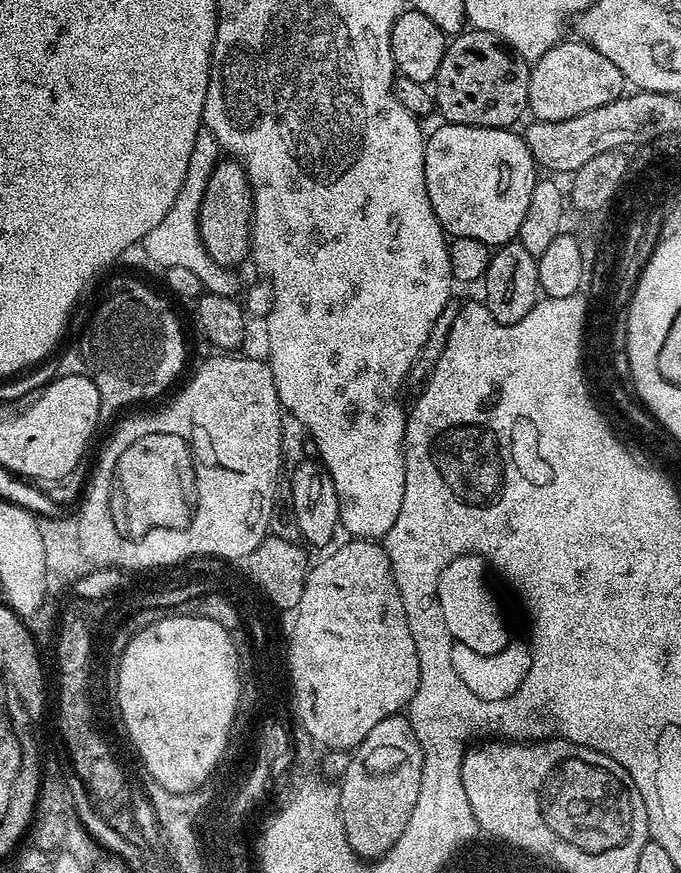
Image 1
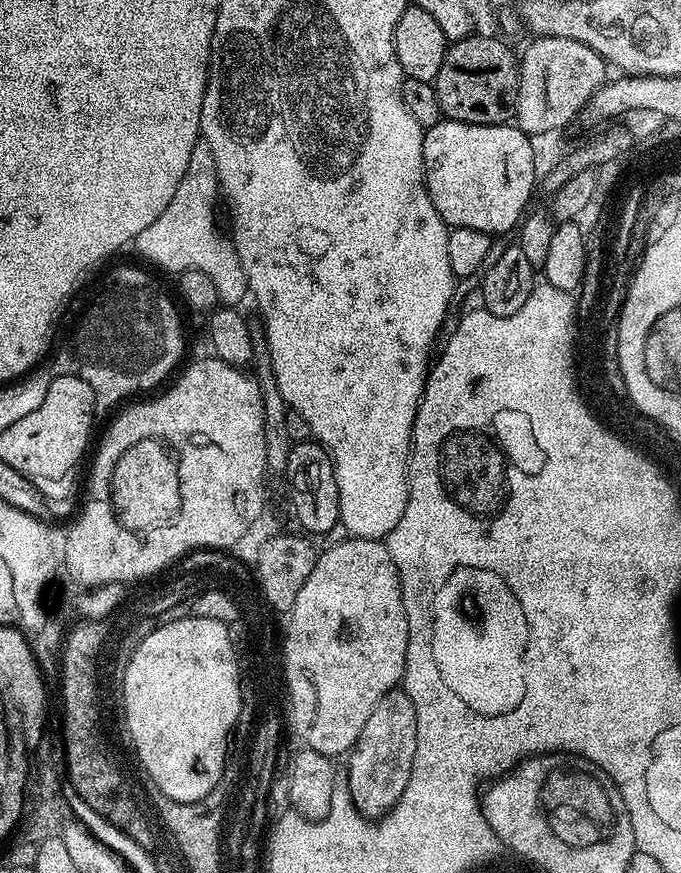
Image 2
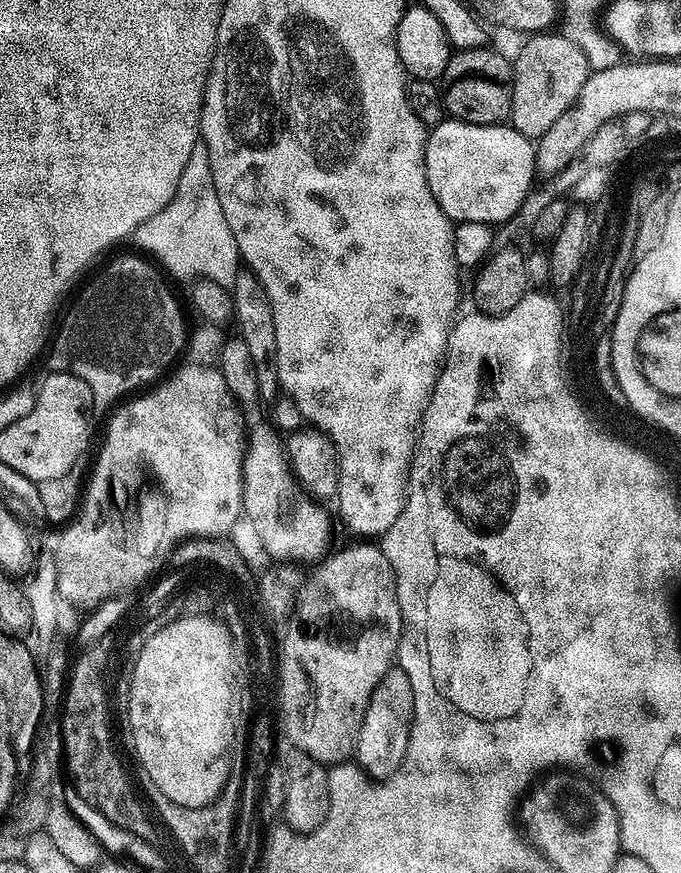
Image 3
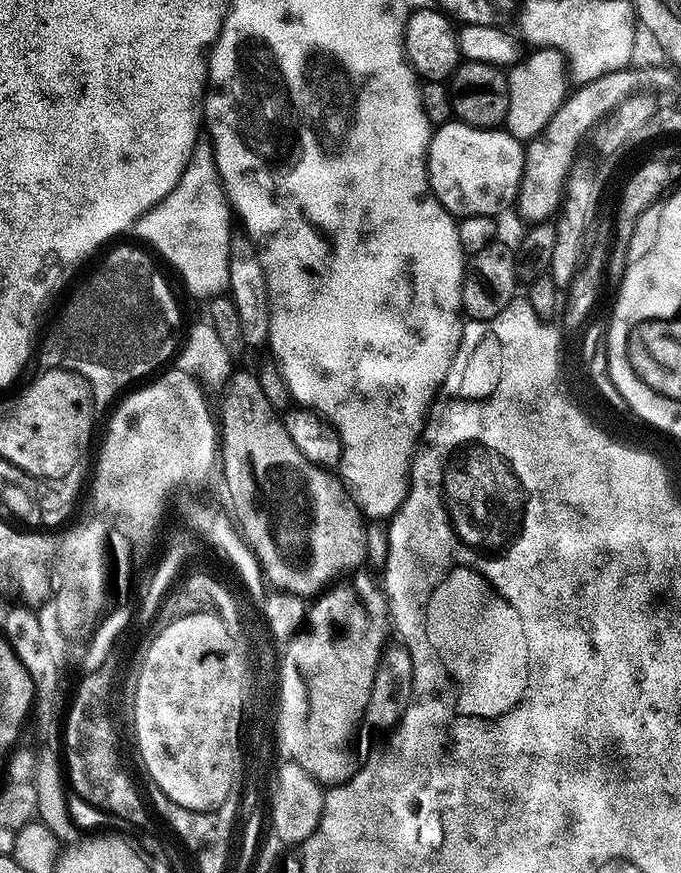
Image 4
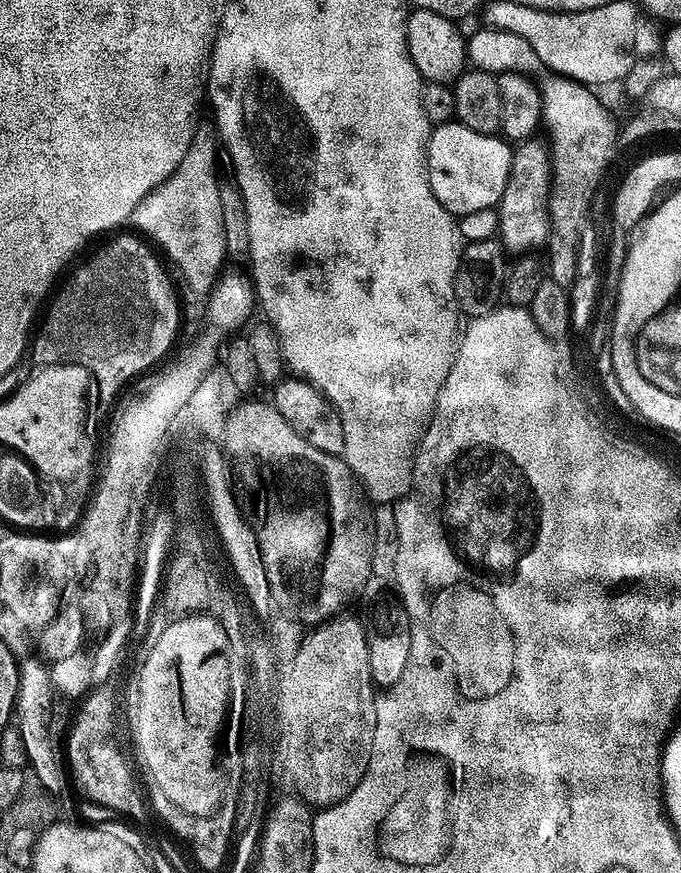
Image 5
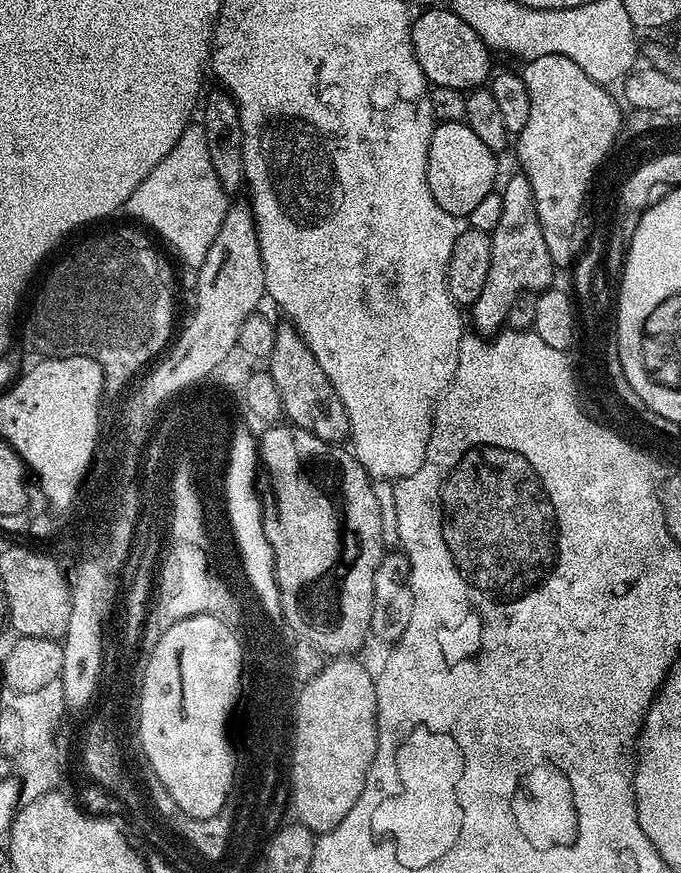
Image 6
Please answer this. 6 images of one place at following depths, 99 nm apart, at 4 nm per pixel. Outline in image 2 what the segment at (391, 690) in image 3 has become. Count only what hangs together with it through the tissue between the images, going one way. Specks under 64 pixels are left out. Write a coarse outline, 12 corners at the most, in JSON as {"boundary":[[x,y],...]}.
{"boundary":[[403,690],[374,706],[348,760],[348,793],[369,818],[410,782],[416,711]]}

